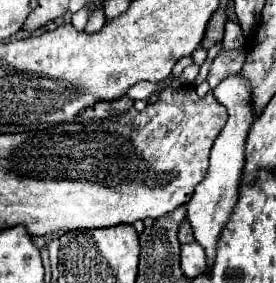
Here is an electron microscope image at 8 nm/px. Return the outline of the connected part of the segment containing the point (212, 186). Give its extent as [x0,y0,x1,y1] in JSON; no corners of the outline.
[186,75,254,267]

